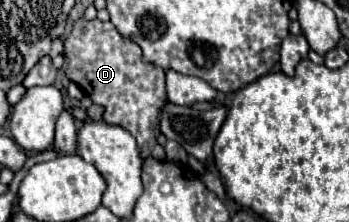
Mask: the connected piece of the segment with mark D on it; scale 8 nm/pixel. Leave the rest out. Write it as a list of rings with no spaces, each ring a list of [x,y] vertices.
[[[79,18],[73,24],[71,34],[65,38],[65,76],[75,82],[93,104],[103,106],[103,122],[123,126],[139,144],[141,156],[147,158],[157,144],[159,136],[159,114],[167,104],[165,92],[165,70],[143,62],[143,54],[135,42],[123,38],[111,22]]]

